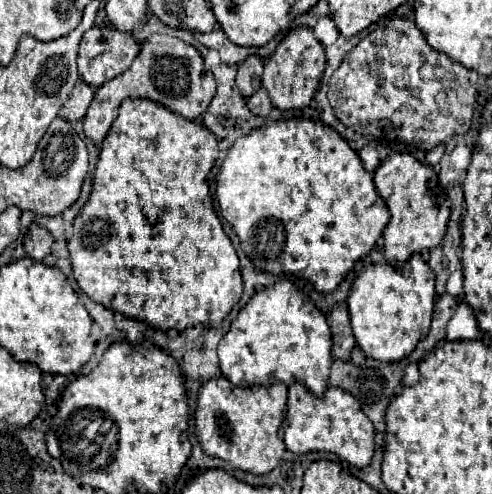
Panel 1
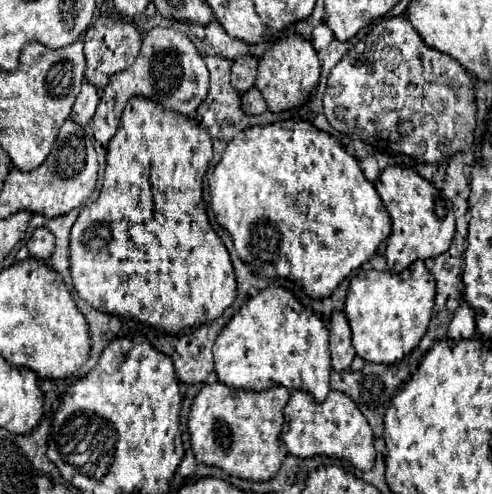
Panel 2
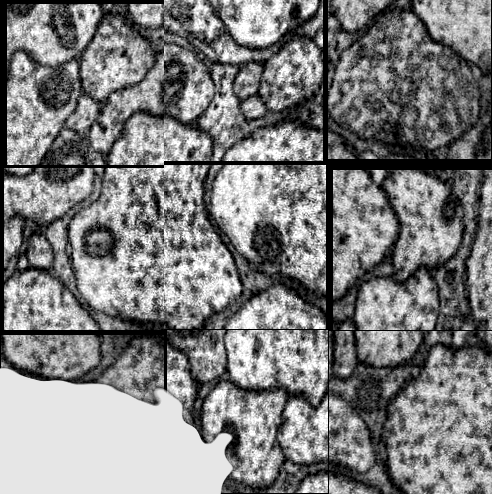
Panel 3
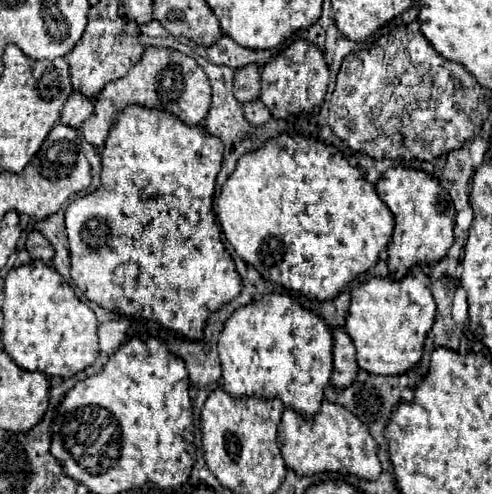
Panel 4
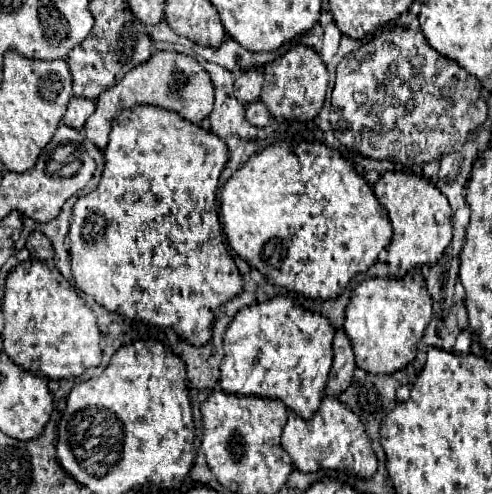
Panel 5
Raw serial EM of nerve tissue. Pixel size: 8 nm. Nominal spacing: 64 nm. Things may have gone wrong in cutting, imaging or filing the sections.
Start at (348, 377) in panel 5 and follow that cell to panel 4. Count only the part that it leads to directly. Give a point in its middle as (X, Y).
(345, 364)

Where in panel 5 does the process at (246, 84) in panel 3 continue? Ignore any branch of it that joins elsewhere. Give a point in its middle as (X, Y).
(248, 89)

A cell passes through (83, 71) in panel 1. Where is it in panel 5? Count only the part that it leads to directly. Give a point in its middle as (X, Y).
(119, 41)

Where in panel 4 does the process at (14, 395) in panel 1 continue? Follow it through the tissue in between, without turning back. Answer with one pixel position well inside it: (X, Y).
(17, 399)

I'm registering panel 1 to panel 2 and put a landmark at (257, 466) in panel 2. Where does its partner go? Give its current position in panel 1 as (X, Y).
(259, 464)

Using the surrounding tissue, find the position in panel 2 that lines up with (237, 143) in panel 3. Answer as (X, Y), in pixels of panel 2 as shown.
(240, 142)

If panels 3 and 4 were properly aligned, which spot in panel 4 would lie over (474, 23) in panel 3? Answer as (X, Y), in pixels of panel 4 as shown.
(482, 41)

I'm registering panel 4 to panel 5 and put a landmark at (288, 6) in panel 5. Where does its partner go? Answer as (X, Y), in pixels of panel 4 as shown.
(289, 5)

